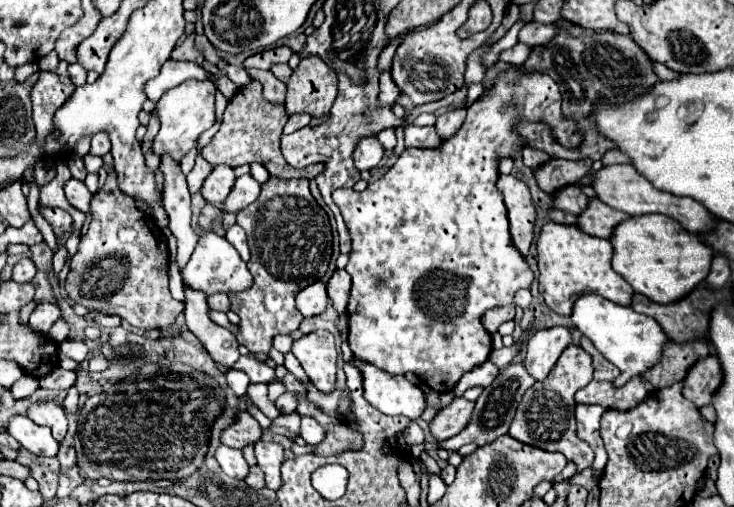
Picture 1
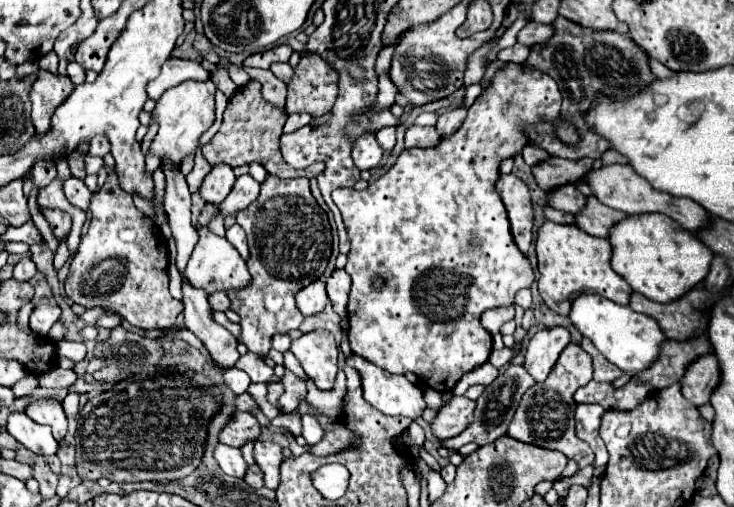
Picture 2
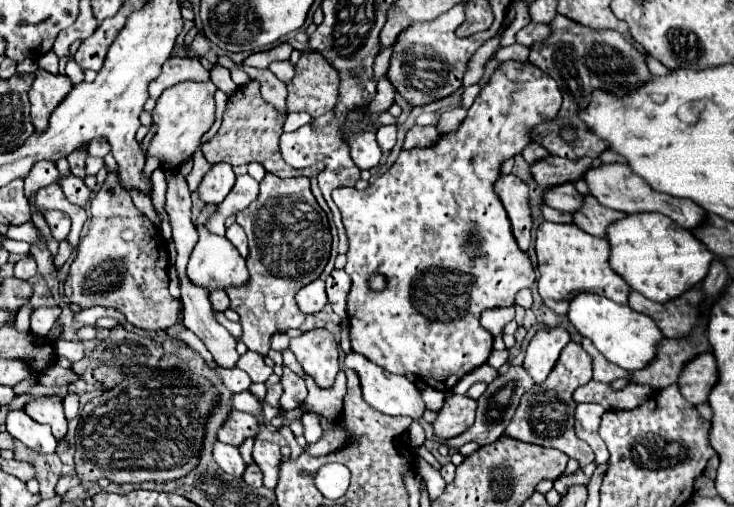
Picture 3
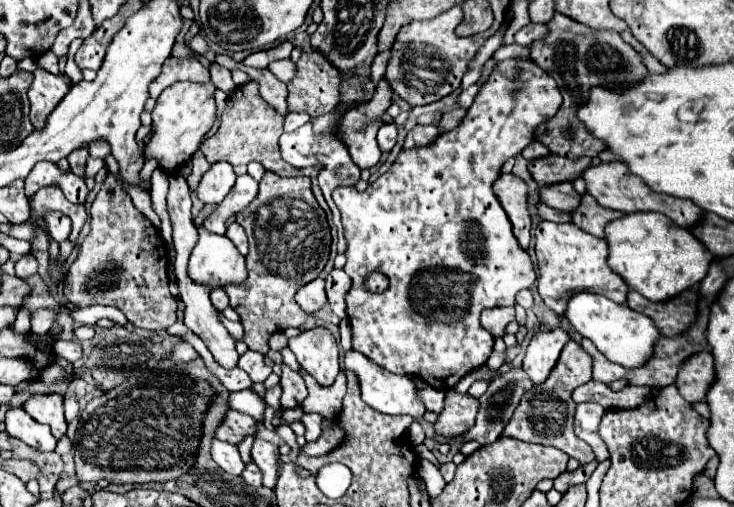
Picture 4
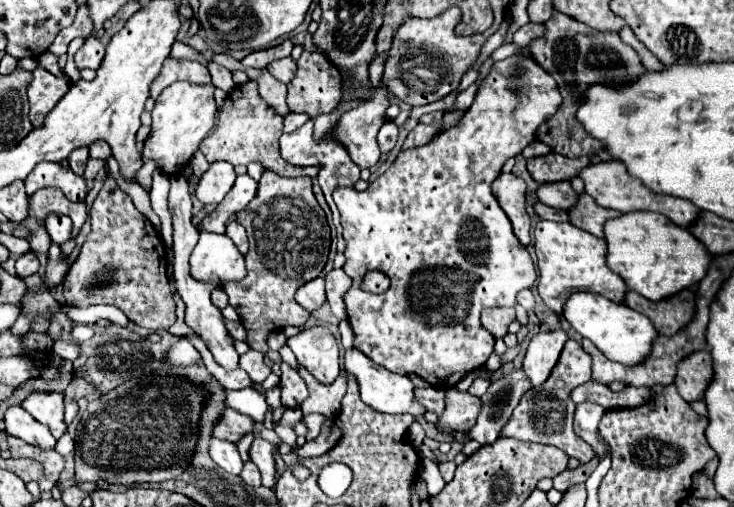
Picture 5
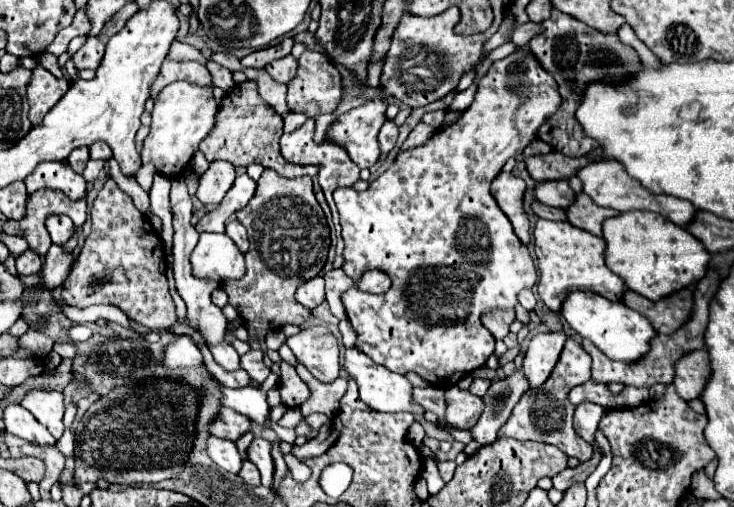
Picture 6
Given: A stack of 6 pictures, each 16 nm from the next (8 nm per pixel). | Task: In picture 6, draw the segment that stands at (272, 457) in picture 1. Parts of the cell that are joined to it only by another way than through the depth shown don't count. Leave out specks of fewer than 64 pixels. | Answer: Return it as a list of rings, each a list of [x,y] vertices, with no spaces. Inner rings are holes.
[[[254,438],[248,448],[248,458],[254,462],[262,474],[262,486],[272,486],[274,476],[274,460],[272,460],[272,444],[264,438]]]

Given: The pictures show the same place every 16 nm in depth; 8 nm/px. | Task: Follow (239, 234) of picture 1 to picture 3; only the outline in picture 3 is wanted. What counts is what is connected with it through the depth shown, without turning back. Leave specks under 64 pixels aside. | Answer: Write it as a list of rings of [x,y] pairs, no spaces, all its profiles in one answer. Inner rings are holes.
[[[232,224],[228,230],[226,230],[226,238],[238,248],[240,256],[242,258],[248,258],[248,244],[246,244],[246,234],[244,230],[238,226],[238,224]]]

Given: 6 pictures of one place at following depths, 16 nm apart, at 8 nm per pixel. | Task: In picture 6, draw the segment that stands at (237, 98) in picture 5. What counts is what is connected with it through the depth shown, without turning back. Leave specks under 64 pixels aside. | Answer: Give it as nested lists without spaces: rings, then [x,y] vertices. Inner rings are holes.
[[[248,80],[244,84],[234,86],[226,94],[224,106],[216,116],[216,128],[212,130],[212,134],[208,134],[200,142],[200,152],[206,156],[208,162],[226,160],[234,166],[248,166],[252,162],[258,162],[264,168],[270,168],[284,178],[316,176],[318,174],[316,166],[296,166],[296,164],[290,164],[288,160],[282,158],[280,144],[278,144],[280,136],[284,133],[282,129],[283,117],[276,114],[276,110],[260,98],[260,94],[256,90],[256,82]]]

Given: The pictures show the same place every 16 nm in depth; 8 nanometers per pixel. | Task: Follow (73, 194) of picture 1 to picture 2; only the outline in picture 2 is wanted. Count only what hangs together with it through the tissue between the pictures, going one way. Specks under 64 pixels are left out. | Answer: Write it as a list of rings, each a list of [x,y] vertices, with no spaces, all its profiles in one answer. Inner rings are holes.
[[[68,178],[64,182],[64,192],[66,192],[66,198],[70,204],[74,204],[76,208],[88,212],[88,206],[90,206],[90,198],[92,198],[92,192],[86,188],[86,184],[78,178]]]

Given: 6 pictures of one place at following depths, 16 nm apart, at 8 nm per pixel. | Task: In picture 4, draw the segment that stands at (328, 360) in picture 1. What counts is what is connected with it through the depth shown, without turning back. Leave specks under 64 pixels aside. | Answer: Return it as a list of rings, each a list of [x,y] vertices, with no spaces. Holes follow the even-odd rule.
[[[312,328],[296,338],[290,338],[290,350],[296,354],[300,366],[314,376],[320,386],[332,386],[338,368],[338,344],[330,330]]]

